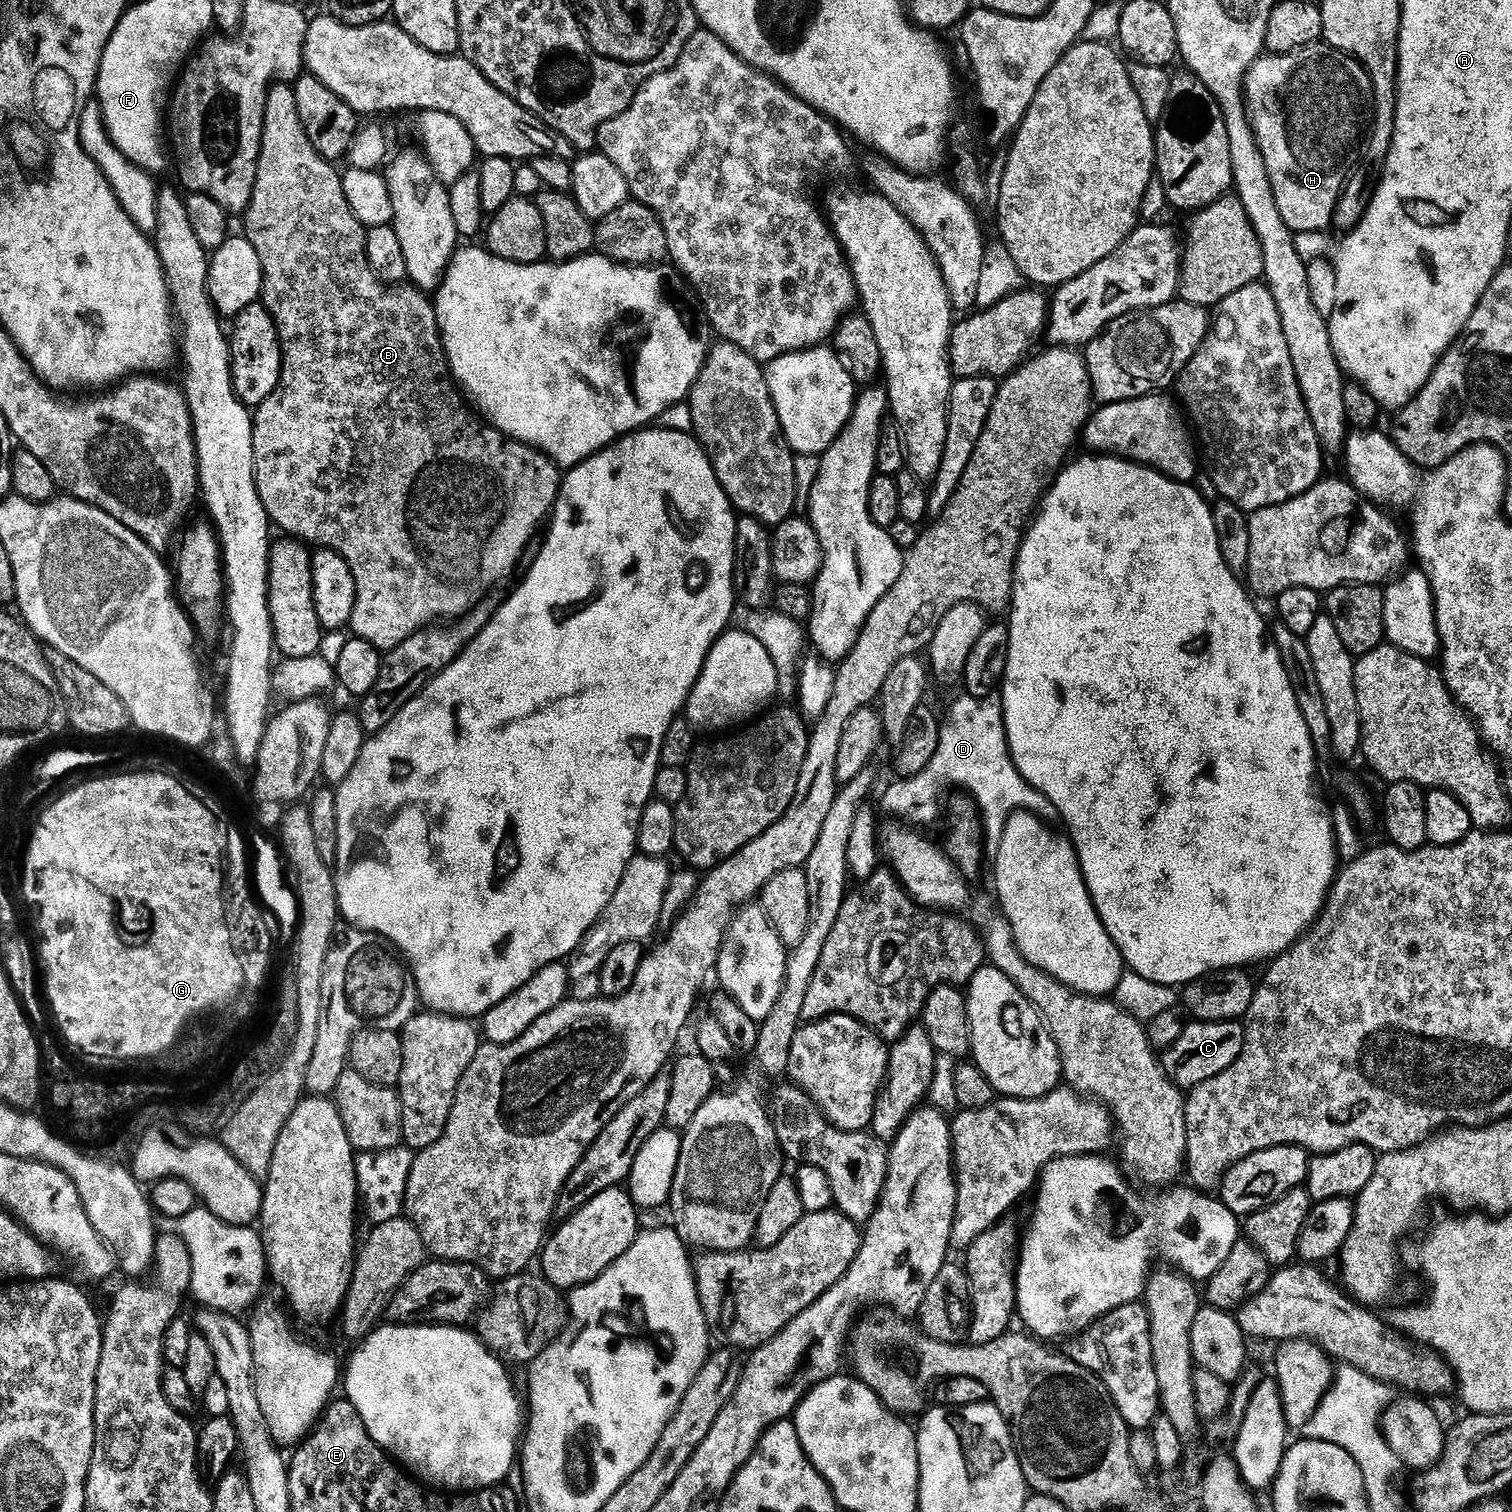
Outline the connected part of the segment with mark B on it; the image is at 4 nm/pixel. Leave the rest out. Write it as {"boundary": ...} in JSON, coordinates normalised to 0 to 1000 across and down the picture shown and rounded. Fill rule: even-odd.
{"boundary":[[[177,73],[175,75],[175,91],[173,91],[173,97],[172,97],[172,104],[169,108],[169,120],[168,120],[168,126],[167,126],[167,132],[164,135],[163,140],[161,141],[160,143],[160,146],[161,146],[161,155],[163,157],[165,161],[167,163],[167,165],[169,166],[171,171],[173,172],[173,179],[174,180],[173,201],[181,212],[182,219],[183,220],[185,219],[185,228],[188,229],[188,244],[185,244],[184,256],[181,257],[178,263],[176,263],[173,266],[172,269],[169,271],[167,276],[167,303],[169,304],[170,325],[171,327],[175,325],[175,330],[173,331],[173,335],[177,333],[177,336],[180,336],[180,341],[178,343],[183,349],[185,349],[186,347],[190,347],[190,349],[193,349],[193,347],[196,347],[196,344],[198,344],[198,353],[201,352],[200,355],[198,356],[199,358],[206,358],[207,357],[210,357],[212,361],[223,365],[230,372],[231,377],[234,380],[234,385],[235,386],[235,397],[234,398],[234,403],[233,404],[233,409],[231,411],[232,417],[235,417],[233,419],[237,423],[245,425],[249,429],[259,430],[263,426],[269,423],[270,421],[280,416],[284,411],[289,411],[290,409],[288,409],[290,407],[300,407],[299,409],[303,409],[310,401],[310,388],[313,388],[313,385],[312,384],[312,378],[310,378],[310,376],[307,376],[307,370],[312,370],[312,365],[317,365],[317,357],[320,357],[320,354],[323,354],[323,349],[325,349],[325,341],[323,341],[323,344],[317,344],[317,347],[310,347],[310,344],[307,344],[307,347],[304,347],[304,344],[302,344],[302,341],[307,341],[307,336],[317,336],[317,339],[320,339],[320,336],[323,336],[323,331],[325,331],[325,320],[323,320],[323,317],[320,317],[320,315],[323,315],[323,312],[320,312],[320,310],[317,310],[317,304],[320,304],[320,302],[323,302],[323,299],[320,299],[320,296],[317,296],[318,281],[315,278],[312,278],[306,271],[299,270],[296,261],[294,260],[293,255],[291,255],[290,250],[288,249],[288,243],[286,241],[286,235],[283,233],[283,230],[280,228],[280,224],[278,223],[278,212],[275,210],[276,191],[272,189],[269,189],[270,190],[261,190],[261,188],[257,188],[259,187],[255,187],[249,181],[247,180],[241,168],[242,151],[238,148],[237,144],[232,140],[232,138],[227,130],[226,114],[224,113],[222,114],[220,112],[222,110],[218,106],[214,106],[208,99],[208,97],[204,91],[204,87],[201,85],[201,82],[198,80],[198,77],[195,73],[190,73],[190,74],[180,73]],[[193,339],[198,339],[198,341],[196,341],[196,344],[193,344]]]}

